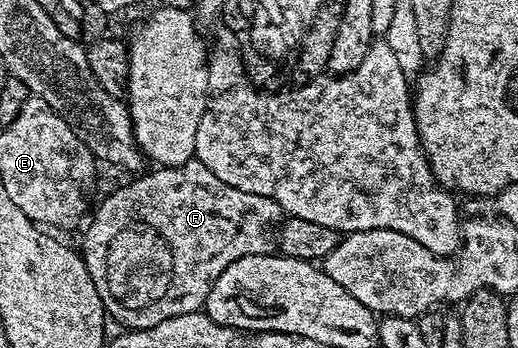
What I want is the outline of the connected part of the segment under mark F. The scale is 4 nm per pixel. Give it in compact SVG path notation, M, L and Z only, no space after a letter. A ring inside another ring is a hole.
M198 160L186 162L183 166L173 166L170 168L155 168L152 174L148 172L140 173L132 180L128 186L123 186L120 190L115 190L103 203L99 206L99 211L95 214L95 219L91 222L91 227L87 230L87 235L83 238L83 246L81 245L81 253L83 259L87 261L89 268L89 276L93 276L93 284L97 284L99 295L103 297L103 309L108 315L115 313L117 310L133 310L139 318L143 318L145 324L133 324L133 330L144 330L145 328L153 328L153 324L161 324L161 320L169 320L173 316L181 316L185 314L185 308L181 306L163 306L159 310L159 298L155 298L149 304L143 306L133 306L127 302L135 302L135 300L121 300L115 292L115 276L117 274L127 274L127 276L135 276L135 266L127 268L125 262L125 270L117 272L113 266L109 268L109 252L111 252L111 244L113 240L125 232L125 230L135 230L135 234L141 234L143 230L143 238L149 238L151 234L155 236L155 242L165 250L169 260L183 260L185 252L193 250L197 252L197 256L203 260L201 266L201 294L204 296L193 296L193 309L196 312L204 309L204 302L209 296L210 289L213 288L214 281L221 275L229 264L240 260L242 257L251 256L253 254L269 254L273 250L273 227L280 221L281 211L279 205L273 200L269 200L265 196L253 196L253 192L241 192L241 188L233 188L229 184L225 184L225 180L217 180L217 176L213 176L213 172L209 172L209 168L205 168L205 164L201 164Z

